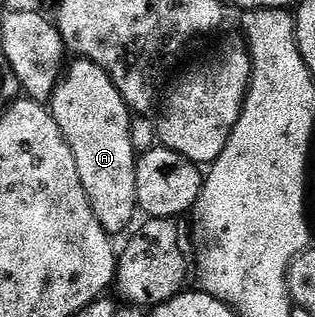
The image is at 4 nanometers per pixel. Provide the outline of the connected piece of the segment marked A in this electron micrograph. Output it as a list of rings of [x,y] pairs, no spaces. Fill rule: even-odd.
[[[76,58],[75,64],[66,68],[60,78],[55,92],[51,95],[49,110],[57,121],[69,149],[73,149],[73,161],[77,161],[77,174],[81,176],[81,185],[85,189],[85,197],[89,197],[89,205],[101,221],[101,225],[112,237],[118,237],[137,216],[137,173],[135,164],[137,152],[131,140],[131,121],[133,112],[127,102],[117,93],[117,85],[109,81],[103,69],[93,61]]]

